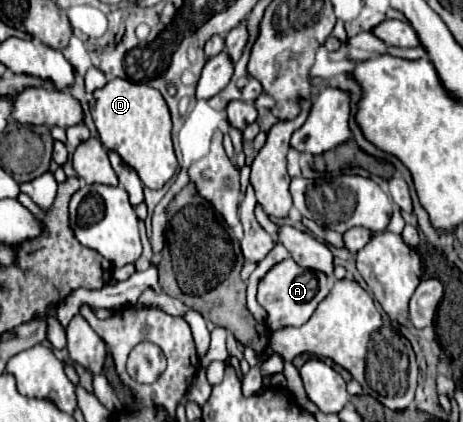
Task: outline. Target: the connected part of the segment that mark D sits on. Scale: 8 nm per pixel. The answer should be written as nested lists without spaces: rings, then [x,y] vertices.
[[[113,78],[107,82],[107,86],[93,92],[93,100],[89,102],[89,108],[93,114],[93,122],[95,122],[95,128],[99,132],[101,144],[107,150],[117,152],[139,174],[141,182],[147,188],[159,190],[165,186],[167,180],[171,180],[171,176],[177,170],[177,156],[175,156],[173,140],[171,140],[171,114],[169,114],[169,108],[167,108],[159,90],[155,90],[147,84],[135,84],[129,80]]]

